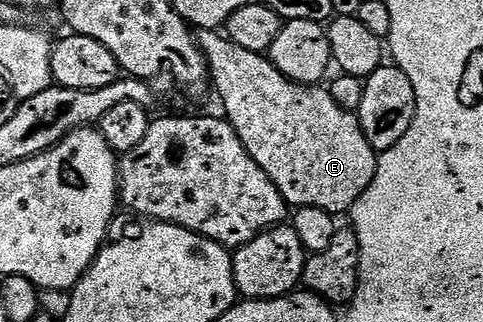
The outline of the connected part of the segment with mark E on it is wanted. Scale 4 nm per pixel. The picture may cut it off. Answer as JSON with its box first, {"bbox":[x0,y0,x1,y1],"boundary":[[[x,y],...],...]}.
{"bbox":[196,29,378,216],"boundary":[[[219,29],[200,30],[196,34],[196,43],[208,60],[214,94],[216,90],[224,105],[223,117],[232,125],[234,132],[238,132],[238,140],[242,140],[246,152],[250,152],[258,168],[270,176],[289,207],[313,206],[340,216],[344,209],[345,213],[355,206],[362,192],[366,192],[374,180],[378,157],[378,151],[370,144],[370,140],[366,140],[366,132],[362,132],[359,117],[338,105],[331,89],[320,84],[304,86],[290,80],[272,62],[271,57],[246,52],[246,48],[231,42]]]}

